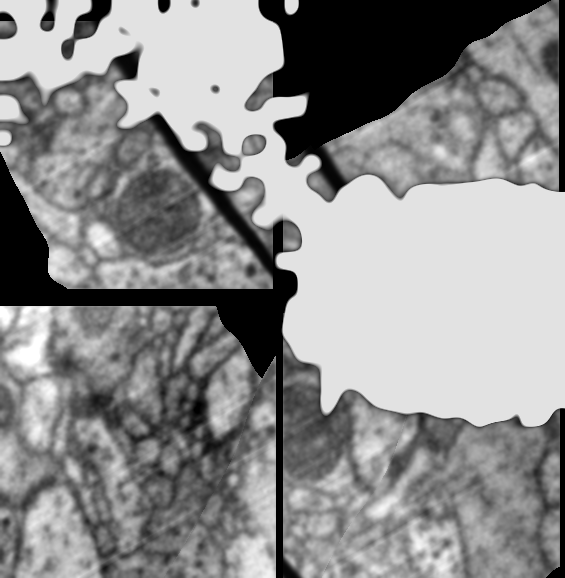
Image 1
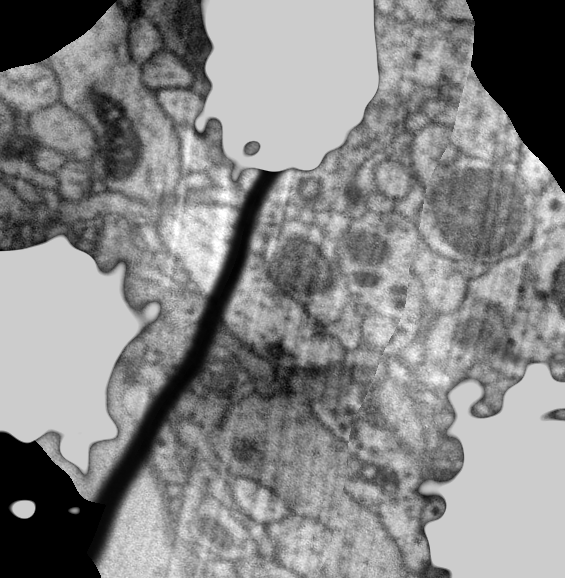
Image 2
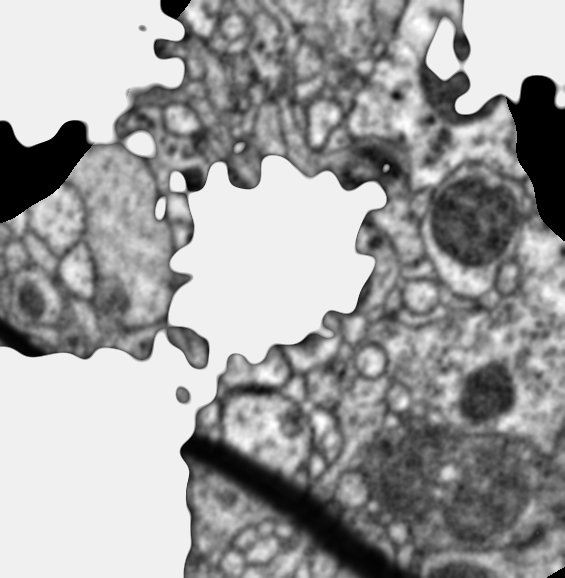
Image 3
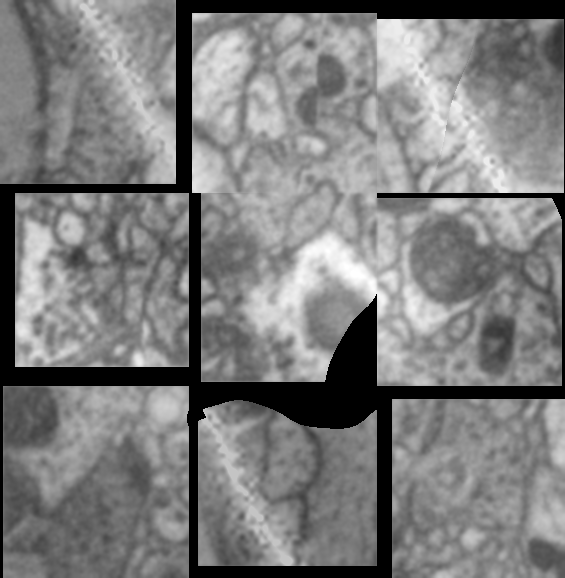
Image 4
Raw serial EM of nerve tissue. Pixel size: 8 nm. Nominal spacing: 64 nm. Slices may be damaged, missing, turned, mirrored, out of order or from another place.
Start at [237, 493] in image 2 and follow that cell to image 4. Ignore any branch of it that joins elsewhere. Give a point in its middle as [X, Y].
[286, 522]

